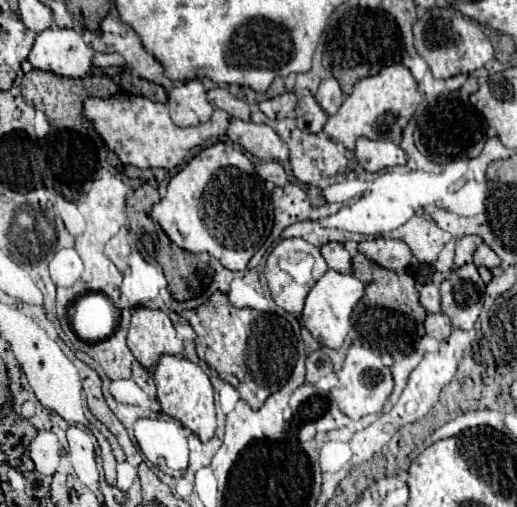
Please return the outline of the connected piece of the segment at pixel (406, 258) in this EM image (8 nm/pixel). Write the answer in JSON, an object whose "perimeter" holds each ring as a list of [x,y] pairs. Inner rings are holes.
{"perimeter":[[[385,238],[367,240],[359,244],[359,252],[387,270],[405,270],[413,260],[409,246],[401,240],[385,240]]]}

